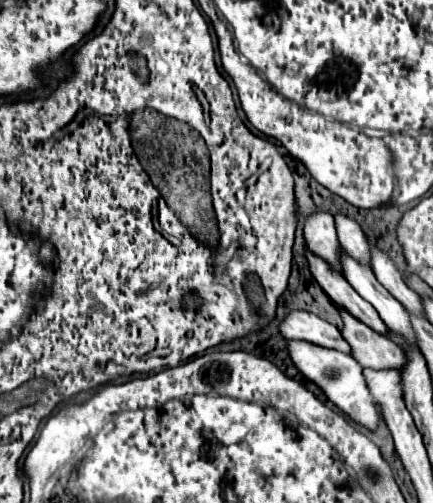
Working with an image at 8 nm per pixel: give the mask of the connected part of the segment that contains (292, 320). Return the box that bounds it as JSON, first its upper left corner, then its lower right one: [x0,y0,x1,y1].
[280,311,352,355]

